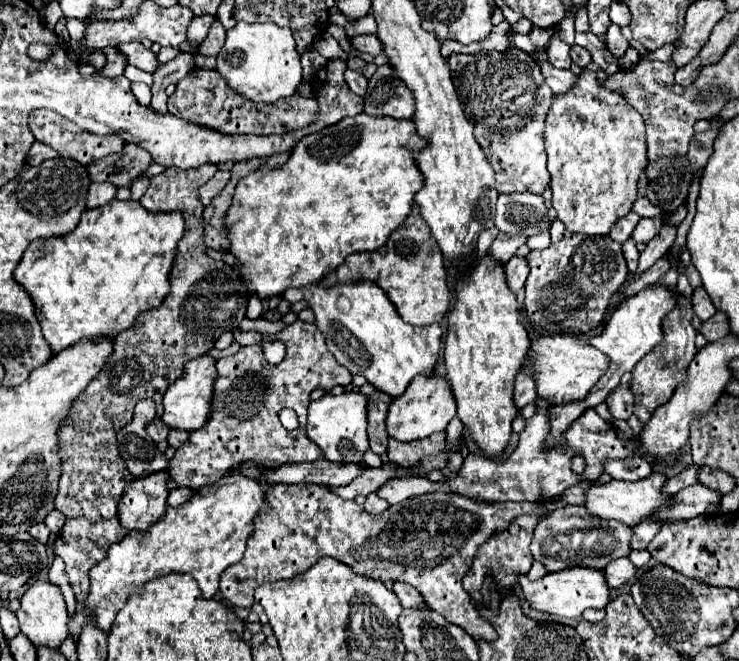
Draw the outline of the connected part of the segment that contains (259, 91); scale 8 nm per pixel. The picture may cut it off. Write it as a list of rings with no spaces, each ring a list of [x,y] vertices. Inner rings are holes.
[[[237,22],[235,28],[227,30],[227,40],[217,54],[215,70],[227,80],[227,84],[247,100],[253,102],[277,102],[295,94],[301,84],[301,64],[295,50],[291,30],[279,28],[277,24],[247,24]]]

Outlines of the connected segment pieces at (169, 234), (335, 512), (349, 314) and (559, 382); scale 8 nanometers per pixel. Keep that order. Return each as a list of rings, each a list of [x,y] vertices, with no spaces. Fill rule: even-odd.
[[[113,200],[107,206],[85,210],[77,228],[65,236],[33,240],[19,266],[13,272],[17,284],[21,284],[31,296],[45,342],[53,354],[77,344],[79,340],[115,338],[127,326],[135,324],[137,316],[145,310],[157,308],[169,290],[169,272],[175,260],[177,242],[185,232],[185,220],[181,214],[151,214],[139,202]]]
[[[271,484],[265,490],[271,510],[263,510],[255,518],[255,530],[247,540],[243,558],[221,574],[219,590],[229,604],[251,608],[253,590],[263,582],[289,580],[309,570],[319,558],[331,556],[365,578],[415,586],[431,610],[461,626],[477,642],[497,638],[493,626],[479,618],[461,584],[477,548],[521,514],[547,514],[539,502],[485,504],[459,494],[435,492],[409,498],[373,516],[355,500],[337,496],[329,486]]]
[[[373,282],[359,284],[337,284],[323,288],[319,284],[291,288],[283,294],[289,302],[307,300],[315,312],[315,326],[323,332],[329,352],[343,364],[351,374],[361,374],[379,392],[389,396],[401,396],[407,384],[417,376],[431,376],[441,348],[439,324],[427,328],[415,328],[405,324],[397,314],[387,294]]]
[[[539,334],[529,346],[521,370],[525,368],[531,368],[531,376],[537,382],[537,398],[547,400],[549,404],[565,404],[573,400],[583,400],[589,394],[591,386],[595,386],[595,382],[607,370],[607,358],[603,352],[599,352],[585,340],[579,340],[577,336]]]

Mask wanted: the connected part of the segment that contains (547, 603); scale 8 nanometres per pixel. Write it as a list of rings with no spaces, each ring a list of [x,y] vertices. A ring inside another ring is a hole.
[[[583,566],[551,572],[551,574],[545,574],[543,578],[539,578],[535,582],[531,582],[526,575],[521,575],[519,582],[521,582],[523,598],[529,602],[531,608],[547,612],[547,614],[563,616],[563,618],[573,618],[573,620],[581,618],[581,614],[589,608],[605,608],[611,600],[604,572],[593,570],[593,568],[583,568]]]

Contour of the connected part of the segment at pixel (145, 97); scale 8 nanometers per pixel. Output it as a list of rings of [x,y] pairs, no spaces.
[[[133,82],[133,84],[131,84],[131,90],[133,90],[133,96],[139,100],[139,104],[149,106],[149,102],[151,102],[151,90],[149,90],[147,84],[143,84],[143,82]]]

